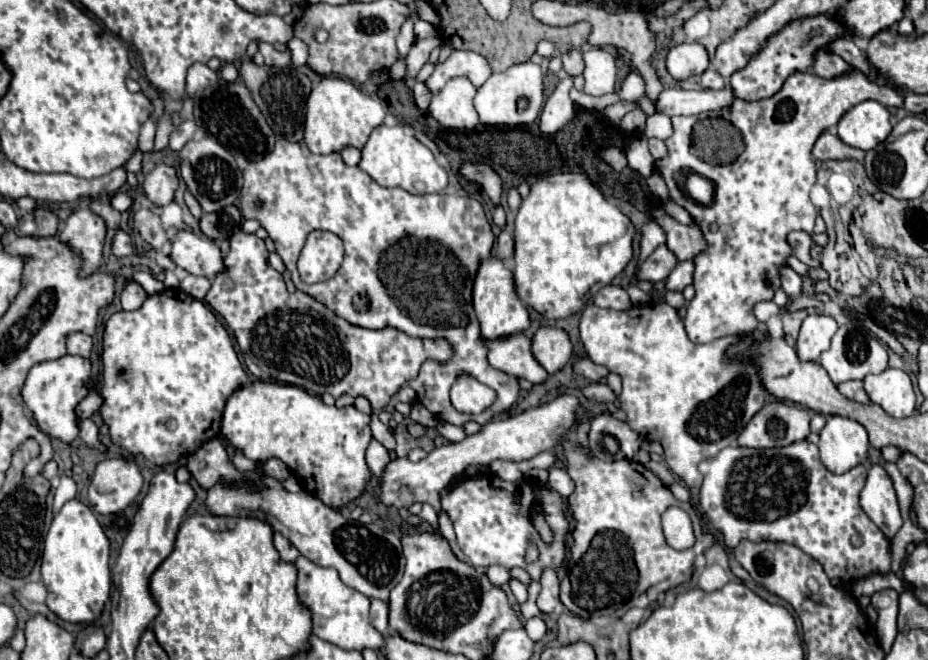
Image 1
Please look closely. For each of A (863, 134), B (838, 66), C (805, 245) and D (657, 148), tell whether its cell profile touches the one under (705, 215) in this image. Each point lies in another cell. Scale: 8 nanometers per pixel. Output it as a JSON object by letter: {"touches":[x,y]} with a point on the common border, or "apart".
{"A":{"touches":[859,103]},"B":{"touches":[832,77]},"C":{"touches":[795,230]},"D":{"touches":[666,152]}}

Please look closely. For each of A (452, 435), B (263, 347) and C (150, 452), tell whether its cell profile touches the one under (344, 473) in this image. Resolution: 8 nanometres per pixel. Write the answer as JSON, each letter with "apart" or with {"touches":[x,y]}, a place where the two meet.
{"A":"apart","B":{"touches":[288,383]},"C":{"touches":[225,404]}}

